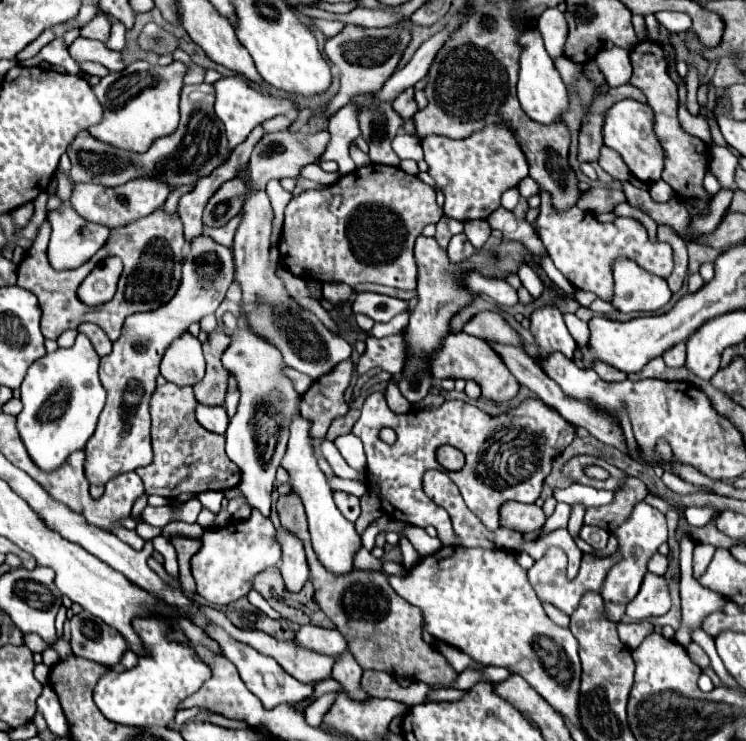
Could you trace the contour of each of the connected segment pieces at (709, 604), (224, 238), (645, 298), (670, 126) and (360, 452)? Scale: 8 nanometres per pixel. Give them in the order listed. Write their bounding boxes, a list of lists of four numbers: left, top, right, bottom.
[[676,533,726,647],[202,215,240,247],[610,257,672,313],[630,39,710,201],[334,433,366,471]]

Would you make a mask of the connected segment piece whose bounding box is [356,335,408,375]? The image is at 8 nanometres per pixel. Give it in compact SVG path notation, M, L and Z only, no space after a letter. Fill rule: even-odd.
M390 335L380 341L380 353L372 353L372 359L360 359L356 365L358 375L364 375L366 371L378 367L382 371L388 371L392 375L402 373L406 365L406 339L404 335Z

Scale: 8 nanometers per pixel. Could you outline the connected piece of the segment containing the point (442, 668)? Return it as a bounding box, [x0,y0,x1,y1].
[276,493,458,687]

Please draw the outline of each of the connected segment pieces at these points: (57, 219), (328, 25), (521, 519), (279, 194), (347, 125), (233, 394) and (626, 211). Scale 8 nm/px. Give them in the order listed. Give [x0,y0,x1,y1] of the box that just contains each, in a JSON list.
[[48,205,110,269],[312,19,344,37],[500,503,546,533],[266,180,292,248],[324,103,360,175],[224,390,240,418],[612,201,656,241]]

